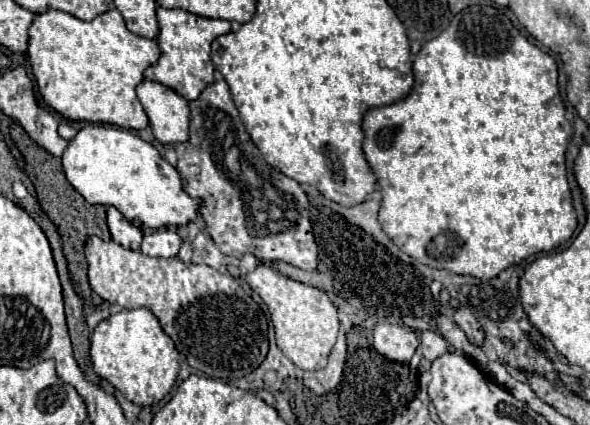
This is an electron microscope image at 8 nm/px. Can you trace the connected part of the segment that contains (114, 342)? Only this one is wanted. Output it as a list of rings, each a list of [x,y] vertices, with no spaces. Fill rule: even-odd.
[[[148,308],[122,310],[102,320],[92,334],[90,358],[100,378],[108,380],[130,402],[140,406],[154,406],[168,396],[180,372],[176,346]]]

